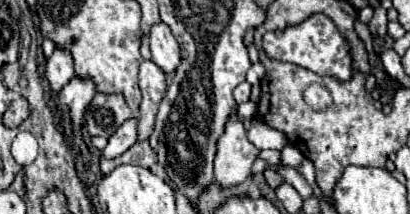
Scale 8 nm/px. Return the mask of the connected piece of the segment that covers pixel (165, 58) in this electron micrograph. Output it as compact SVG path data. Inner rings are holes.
M159 22L151 28L151 60L165 72L165 74L173 74L175 68L181 64L181 56L179 56L179 44L173 38L171 30Z

